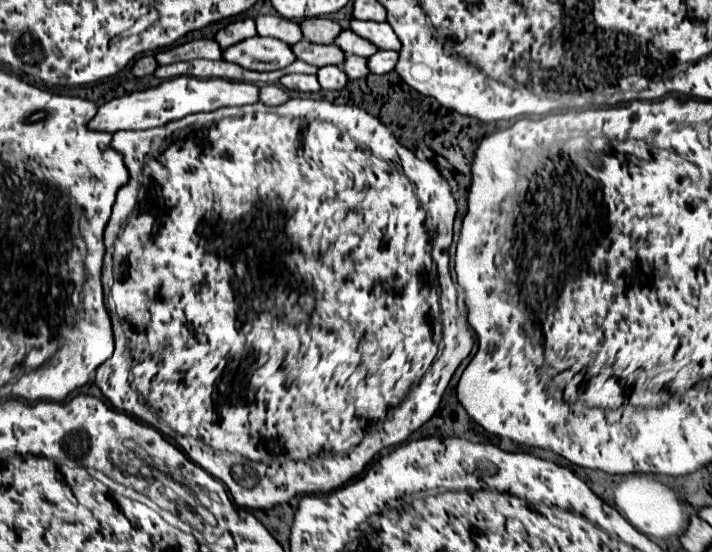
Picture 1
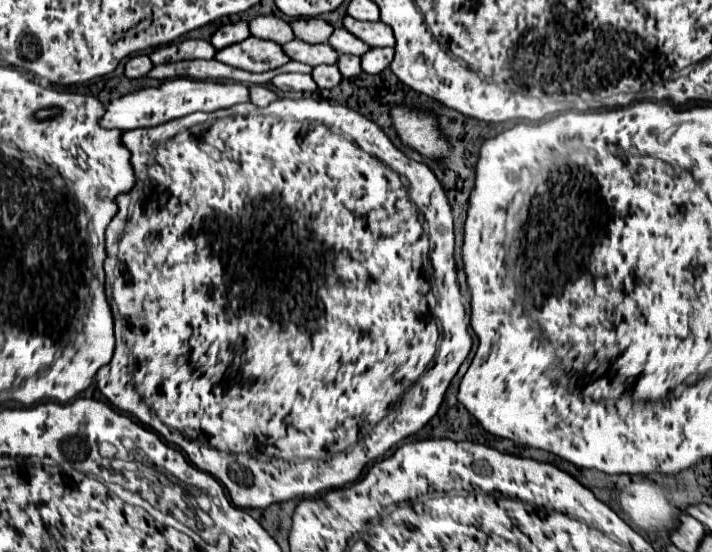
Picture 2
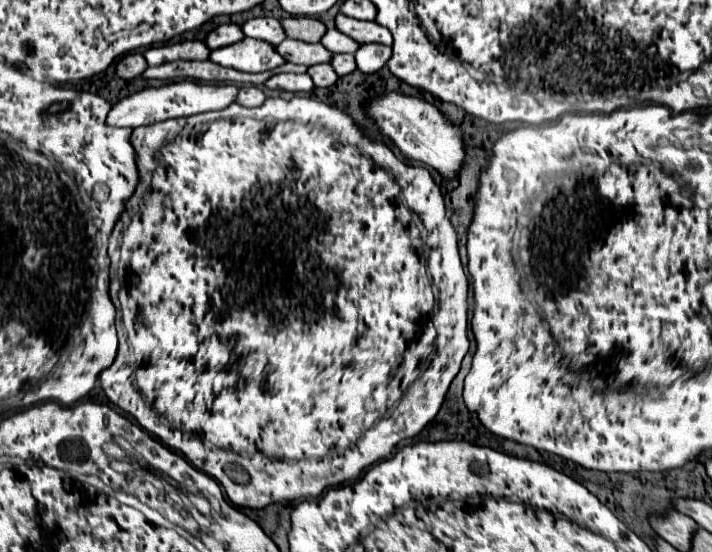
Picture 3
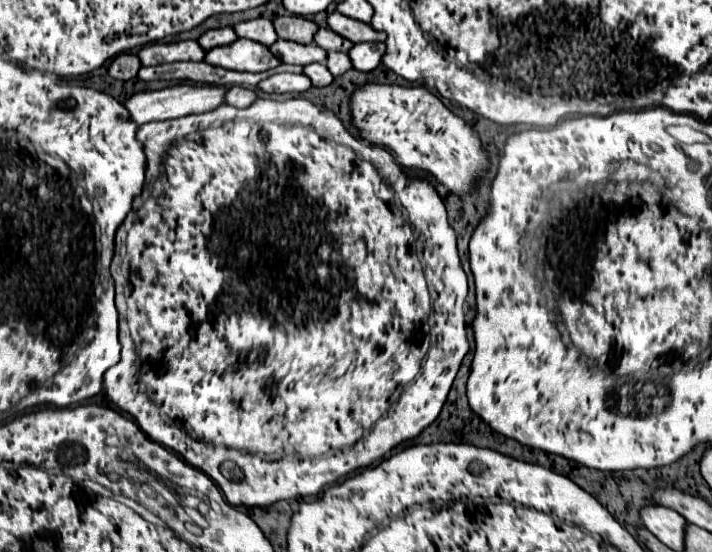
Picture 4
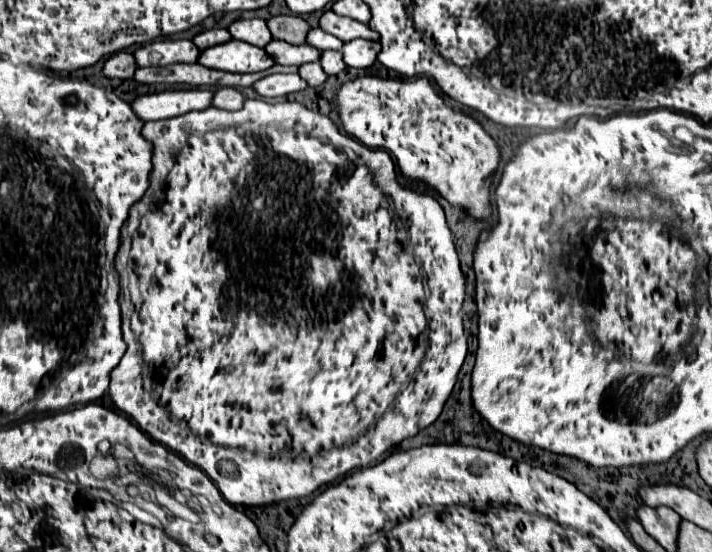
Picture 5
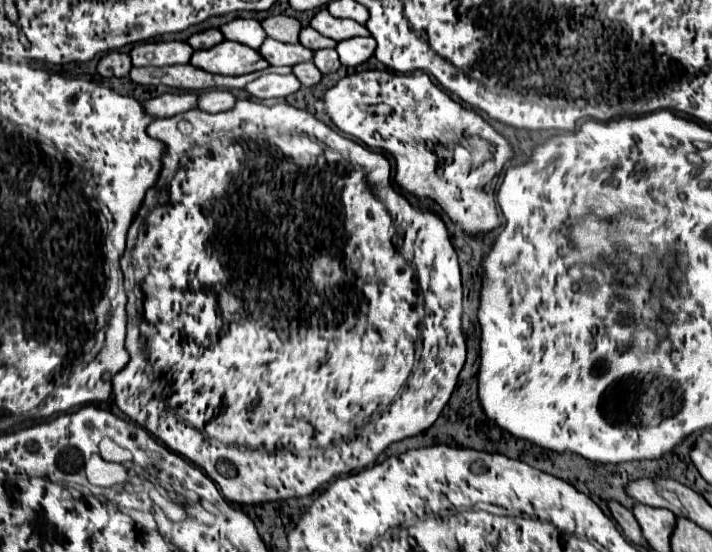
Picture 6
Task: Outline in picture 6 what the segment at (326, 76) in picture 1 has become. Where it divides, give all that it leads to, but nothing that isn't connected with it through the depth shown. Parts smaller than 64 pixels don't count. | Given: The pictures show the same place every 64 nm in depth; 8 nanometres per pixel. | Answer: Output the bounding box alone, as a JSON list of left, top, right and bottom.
[292,62,322,86]

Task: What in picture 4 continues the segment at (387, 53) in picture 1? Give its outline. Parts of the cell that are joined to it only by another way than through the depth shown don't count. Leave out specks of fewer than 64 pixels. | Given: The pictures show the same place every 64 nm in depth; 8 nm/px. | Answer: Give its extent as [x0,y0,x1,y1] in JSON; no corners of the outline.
[348,42,386,72]

